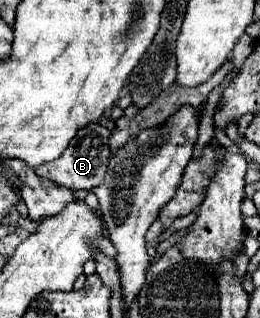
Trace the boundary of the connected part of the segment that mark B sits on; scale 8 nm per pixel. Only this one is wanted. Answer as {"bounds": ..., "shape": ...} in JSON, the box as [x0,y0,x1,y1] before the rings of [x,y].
{"bounds":[35,123,111,191],"shape":[[[89,123],[87,127],[83,127],[83,131],[85,131],[83,141],[77,137],[75,141],[69,143],[69,147],[61,153],[61,157],[57,157],[51,163],[45,163],[45,165],[37,167],[35,169],[37,177],[49,179],[55,185],[61,185],[61,187],[67,187],[67,189],[73,189],[73,191],[79,191],[79,189],[91,191],[93,187],[97,187],[103,181],[103,175],[105,175],[105,169],[107,169],[107,161],[111,157],[111,149],[109,149],[111,131],[105,129],[99,123]]]}

